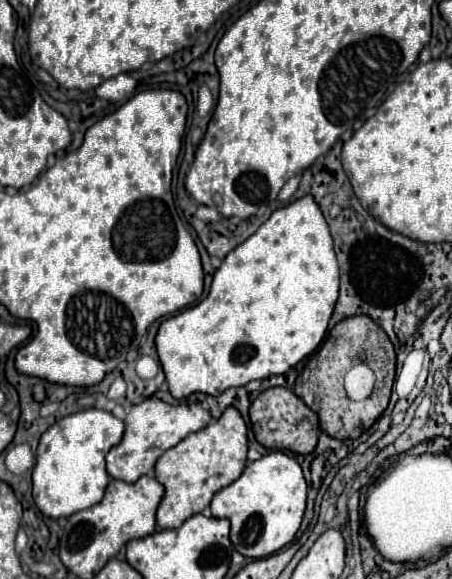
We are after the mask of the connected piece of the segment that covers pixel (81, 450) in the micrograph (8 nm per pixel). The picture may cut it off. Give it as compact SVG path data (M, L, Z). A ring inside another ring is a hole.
M88 408L82 412L70 414L58 420L54 426L50 426L40 438L40 444L36 450L36 466L32 470L32 496L38 510L48 518L62 518L62 516L70 518L74 512L80 512L82 508L90 508L98 504L98 500L102 500L110 484L110 476L106 472L106 460L104 460L106 452L122 440L122 434L124 434L124 422L112 416L110 412L98 410L98 408Z

